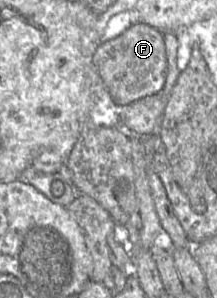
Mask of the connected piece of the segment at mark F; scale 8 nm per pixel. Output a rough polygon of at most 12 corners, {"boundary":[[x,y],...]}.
{"boundary":[[138,22],[92,59],[113,101],[165,85],[163,32]]}

